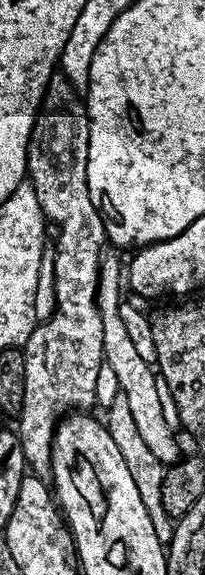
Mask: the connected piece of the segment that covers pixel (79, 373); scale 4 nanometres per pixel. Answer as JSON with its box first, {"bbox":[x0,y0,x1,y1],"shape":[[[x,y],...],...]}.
{"bbox":[18,73,106,477],"shape":[[[63,73],[53,75],[48,83],[48,89],[44,93],[44,100],[40,102],[40,111],[36,115],[36,124],[30,137],[28,146],[28,173],[27,178],[32,184],[34,193],[38,193],[38,205],[42,205],[42,213],[49,224],[56,226],[56,251],[51,252],[54,261],[54,293],[56,294],[56,310],[50,318],[37,322],[36,327],[30,333],[27,343],[22,350],[24,353],[24,404],[20,406],[18,418],[20,427],[18,434],[20,444],[24,450],[24,463],[30,468],[31,474],[41,477],[51,476],[52,473],[52,438],[56,436],[56,428],[65,413],[84,413],[96,403],[96,390],[100,387],[100,370],[105,370],[104,346],[102,345],[102,317],[96,304],[96,282],[100,276],[100,257],[106,247],[106,236],[104,234],[104,222],[100,216],[100,210],[90,201],[90,189],[86,177],[86,165],[88,164],[88,146],[90,145],[90,125],[88,124],[88,108],[81,92],[73,87],[72,83]]]}

